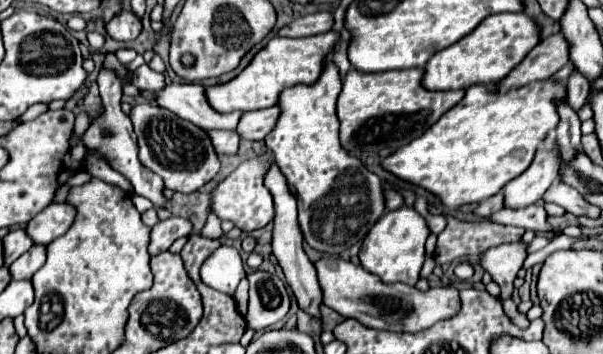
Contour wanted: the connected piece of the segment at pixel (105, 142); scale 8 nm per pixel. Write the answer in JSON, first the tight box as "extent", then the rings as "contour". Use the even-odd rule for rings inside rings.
{"extent":[70,71,170,207],"contour":[[[100,71],[98,73],[98,87],[100,87],[100,97],[102,97],[102,113],[98,117],[94,117],[90,121],[90,127],[84,131],[82,137],[78,137],[76,133],[70,135],[70,145],[78,145],[82,143],[86,149],[94,149],[102,155],[104,161],[108,161],[108,165],[112,169],[116,169],[118,173],[122,173],[134,187],[136,195],[142,195],[146,199],[150,199],[154,203],[154,207],[168,207],[170,199],[164,197],[164,183],[162,179],[158,179],[158,175],[154,175],[154,171],[150,171],[148,167],[142,167],[140,159],[138,159],[138,139],[134,135],[134,127],[130,123],[130,117],[122,113],[120,109],[120,101],[122,101],[122,81],[112,73],[112,71]]]}

